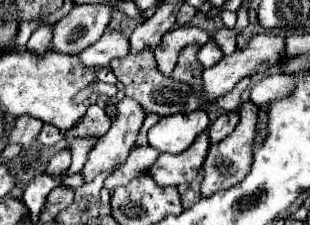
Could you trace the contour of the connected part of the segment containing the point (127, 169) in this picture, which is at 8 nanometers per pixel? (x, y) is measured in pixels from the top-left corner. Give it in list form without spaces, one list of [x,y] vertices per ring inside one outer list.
[[[134,147],[130,151],[130,157],[112,173],[106,177],[104,187],[106,189],[116,189],[118,185],[128,185],[132,179],[146,175],[150,171],[150,165],[158,159],[158,151],[152,147]]]

